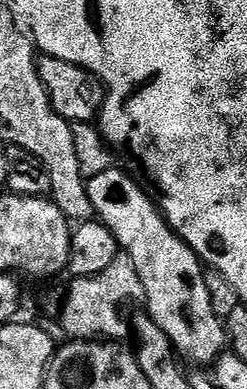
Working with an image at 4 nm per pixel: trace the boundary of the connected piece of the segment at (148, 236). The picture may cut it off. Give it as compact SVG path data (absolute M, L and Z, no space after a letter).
M100 171L87 181L86 191L95 215L111 230L120 250L132 256L132 264L140 272L140 284L144 284L145 309L170 338L179 359L186 364L195 362L198 368L213 363L227 349L228 339L223 319L212 312L204 263L171 230L155 199L150 199L124 171Z

